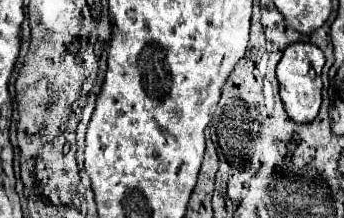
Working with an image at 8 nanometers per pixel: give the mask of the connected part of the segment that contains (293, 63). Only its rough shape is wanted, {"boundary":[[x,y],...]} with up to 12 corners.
{"boundary":[[296,42],[276,76],[288,116],[298,124],[320,112],[324,54]]}

